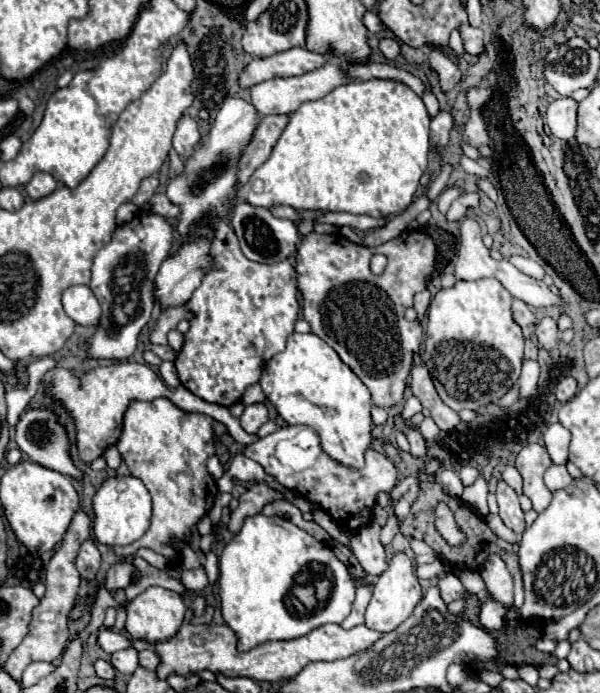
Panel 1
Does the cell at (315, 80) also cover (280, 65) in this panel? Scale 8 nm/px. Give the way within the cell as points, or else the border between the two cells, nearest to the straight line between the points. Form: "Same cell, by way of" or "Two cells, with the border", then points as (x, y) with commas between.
Two cells, with the border (246, 91), (251, 86), (265, 80), (301, 76), (301, 74), (317, 70), (317, 68), (324, 65)

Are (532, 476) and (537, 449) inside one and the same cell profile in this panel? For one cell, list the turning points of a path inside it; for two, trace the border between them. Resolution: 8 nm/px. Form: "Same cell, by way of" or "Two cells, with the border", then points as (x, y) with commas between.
Same cell, by way of (531, 463)

